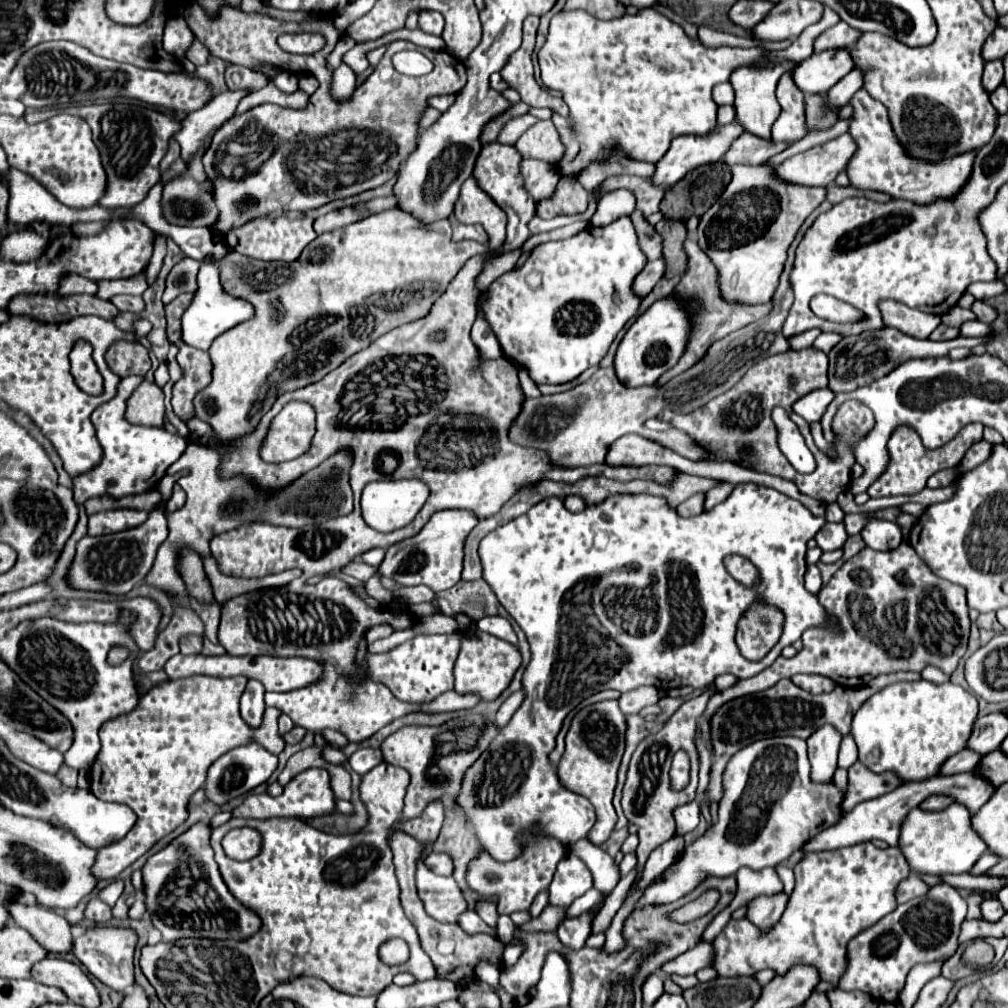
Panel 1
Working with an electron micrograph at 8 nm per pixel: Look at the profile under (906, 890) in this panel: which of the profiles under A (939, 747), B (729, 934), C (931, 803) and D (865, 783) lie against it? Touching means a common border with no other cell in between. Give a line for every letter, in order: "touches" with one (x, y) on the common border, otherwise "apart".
A: apart
B: touches (898, 888)
C: apart
D: apart

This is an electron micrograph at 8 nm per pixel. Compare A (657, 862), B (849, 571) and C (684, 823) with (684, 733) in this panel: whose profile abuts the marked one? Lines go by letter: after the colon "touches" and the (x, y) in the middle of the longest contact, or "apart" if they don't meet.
A: touches (650, 853)
B: touches (707, 704)
C: touches (676, 807)

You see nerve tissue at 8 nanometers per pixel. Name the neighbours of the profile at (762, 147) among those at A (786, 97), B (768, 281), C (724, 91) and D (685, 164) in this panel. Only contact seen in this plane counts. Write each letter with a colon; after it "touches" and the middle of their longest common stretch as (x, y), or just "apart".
A: touches (780, 142)
B: touches (746, 164)
C: apart
D: touches (730, 145)

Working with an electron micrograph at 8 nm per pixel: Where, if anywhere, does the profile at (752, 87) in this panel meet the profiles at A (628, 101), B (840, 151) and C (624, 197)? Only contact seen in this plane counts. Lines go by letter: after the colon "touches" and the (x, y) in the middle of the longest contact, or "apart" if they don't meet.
A: touches (760, 62)
B: apart
C: apart

